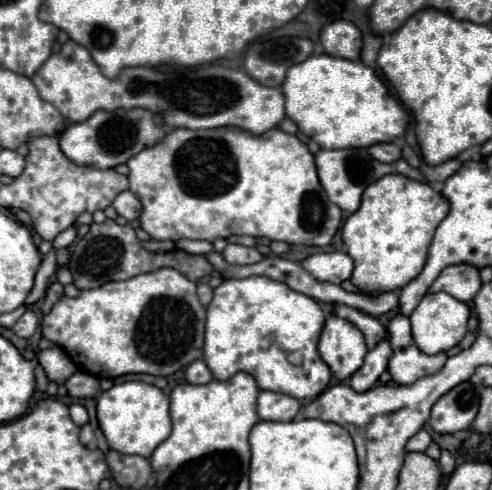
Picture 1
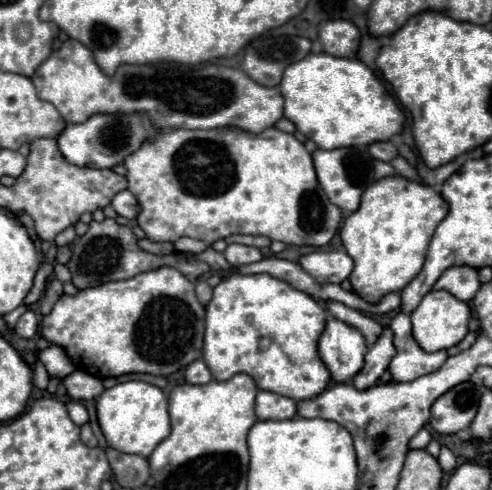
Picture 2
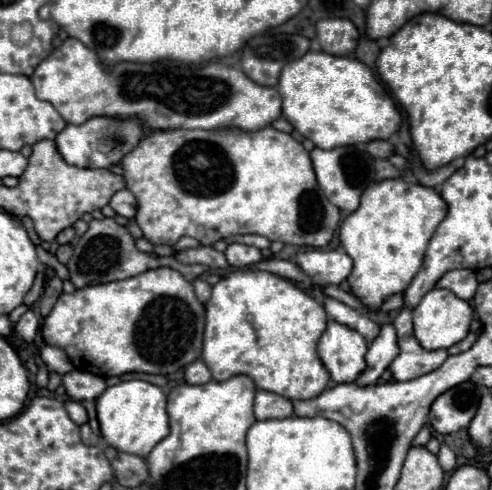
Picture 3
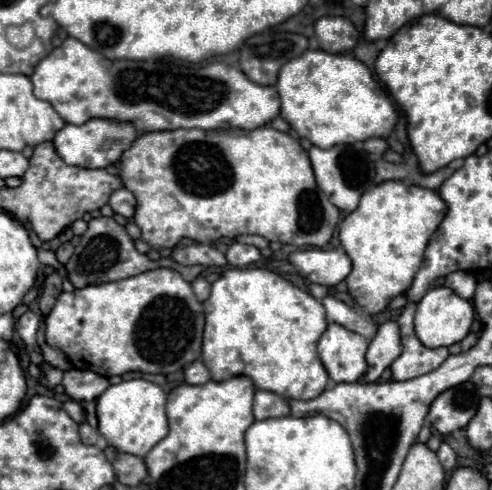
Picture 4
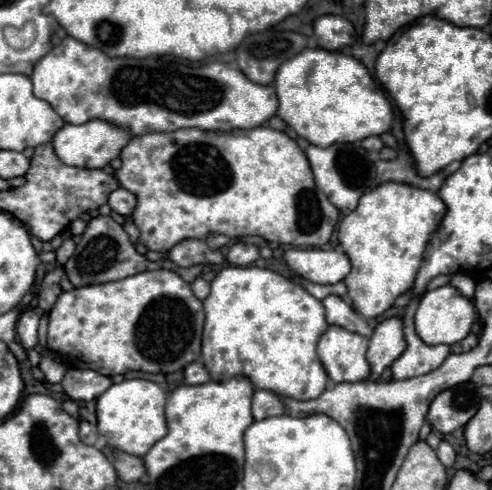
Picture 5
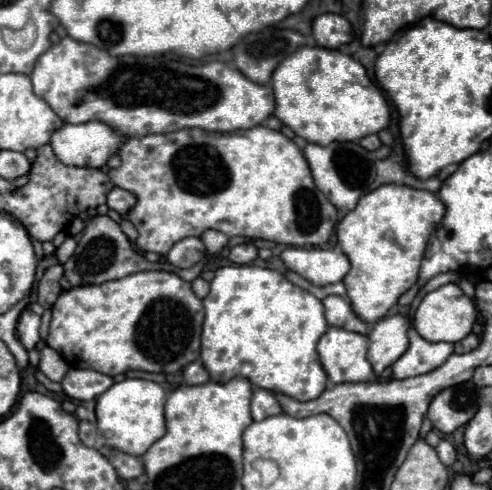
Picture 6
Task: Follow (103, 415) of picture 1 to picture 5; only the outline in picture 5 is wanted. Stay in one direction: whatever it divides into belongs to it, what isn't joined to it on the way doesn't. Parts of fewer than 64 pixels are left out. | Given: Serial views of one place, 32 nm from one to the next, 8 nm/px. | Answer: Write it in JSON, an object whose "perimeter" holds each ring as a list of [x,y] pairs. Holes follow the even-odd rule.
{"perimeter":[[[122,380],[120,384],[112,384],[96,404],[96,416],[98,416],[98,432],[106,438],[108,446],[134,454],[144,456],[156,440],[164,438],[166,420],[164,420],[164,400],[166,392],[150,380]]]}

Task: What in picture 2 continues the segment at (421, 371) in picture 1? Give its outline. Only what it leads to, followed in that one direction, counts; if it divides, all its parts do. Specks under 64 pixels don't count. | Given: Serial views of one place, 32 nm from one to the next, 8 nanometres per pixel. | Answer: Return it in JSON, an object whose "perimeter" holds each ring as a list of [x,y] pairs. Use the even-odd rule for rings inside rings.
{"perimeter":[[[400,312],[394,318],[392,328],[396,330],[394,344],[396,344],[398,354],[392,358],[388,370],[390,370],[390,374],[396,382],[412,382],[412,380],[416,380],[424,374],[430,374],[434,370],[438,370],[446,362],[446,358],[448,358],[446,350],[424,352],[416,344],[416,340],[412,338],[408,314]],[[400,326],[406,326],[406,328],[400,328]]]}

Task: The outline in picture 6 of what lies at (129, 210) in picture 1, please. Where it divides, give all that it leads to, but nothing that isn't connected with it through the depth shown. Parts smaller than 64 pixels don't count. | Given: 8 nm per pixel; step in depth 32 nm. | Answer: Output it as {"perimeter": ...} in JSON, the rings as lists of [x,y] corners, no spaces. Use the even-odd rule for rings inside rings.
{"perimeter":[[[112,188],[112,190],[108,192],[108,200],[106,200],[106,204],[108,204],[112,210],[120,212],[120,214],[126,214],[126,212],[134,206],[134,202],[136,202],[136,198],[134,198],[130,192],[122,190],[122,188]]]}

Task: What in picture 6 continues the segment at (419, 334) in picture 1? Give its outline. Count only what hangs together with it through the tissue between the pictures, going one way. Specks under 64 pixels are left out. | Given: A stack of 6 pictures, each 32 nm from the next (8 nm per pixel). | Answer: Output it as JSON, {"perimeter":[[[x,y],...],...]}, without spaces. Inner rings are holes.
{"perimeter":[[[444,284],[424,296],[420,306],[414,312],[414,328],[428,342],[458,342],[472,332],[476,320],[476,306],[472,298],[464,296],[458,284]]]}

